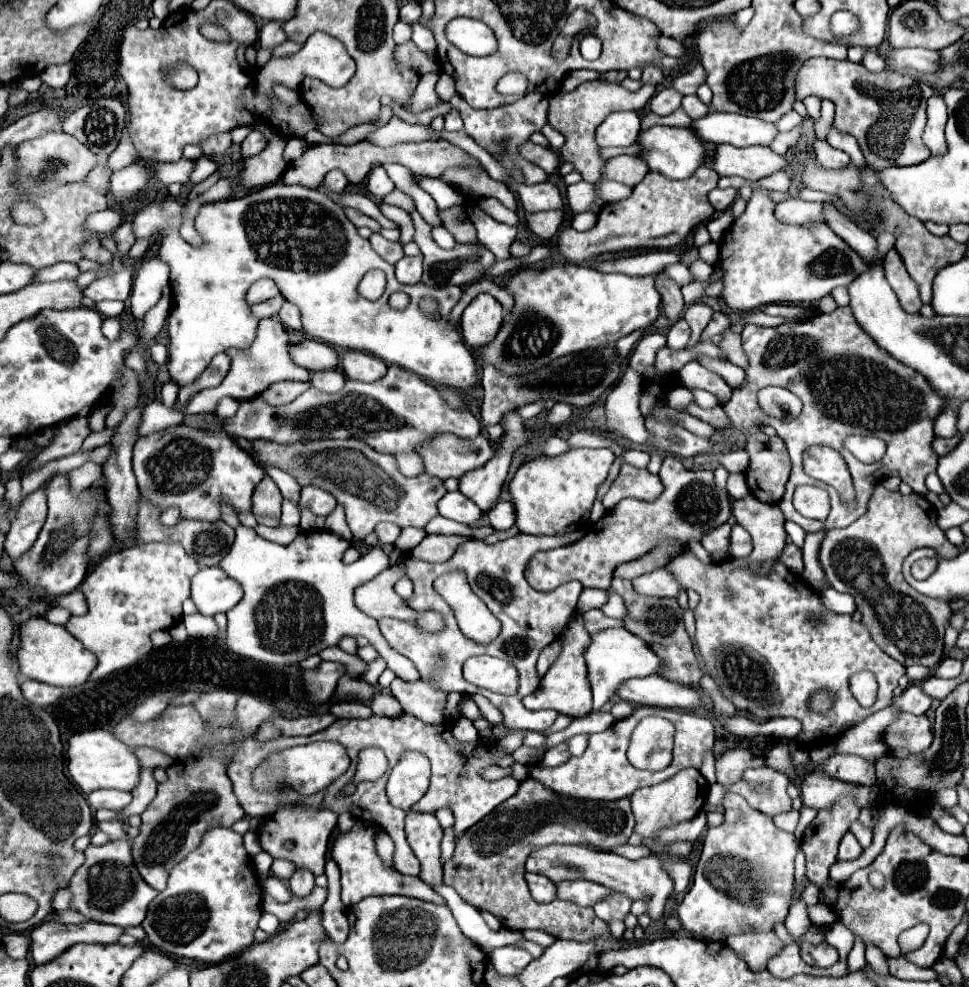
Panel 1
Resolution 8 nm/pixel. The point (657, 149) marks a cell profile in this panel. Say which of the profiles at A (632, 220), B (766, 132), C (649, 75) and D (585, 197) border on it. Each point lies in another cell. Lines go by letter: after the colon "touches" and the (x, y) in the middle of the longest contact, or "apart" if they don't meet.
A: touches (675, 179)
B: touches (697, 133)
C: apart
D: apart

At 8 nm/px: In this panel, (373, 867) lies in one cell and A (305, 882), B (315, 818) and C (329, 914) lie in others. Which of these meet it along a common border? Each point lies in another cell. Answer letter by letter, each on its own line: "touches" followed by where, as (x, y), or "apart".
A: apart
B: touches (329, 846)
C: touches (340, 881)

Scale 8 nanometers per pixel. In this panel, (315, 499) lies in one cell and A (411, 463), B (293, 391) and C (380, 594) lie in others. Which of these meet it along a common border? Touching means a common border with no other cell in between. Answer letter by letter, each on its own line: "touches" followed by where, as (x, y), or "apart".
A: apart
B: apart
C: apart

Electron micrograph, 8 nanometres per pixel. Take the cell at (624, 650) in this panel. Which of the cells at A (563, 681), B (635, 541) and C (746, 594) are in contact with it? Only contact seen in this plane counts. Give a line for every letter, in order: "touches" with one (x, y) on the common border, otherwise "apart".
A: touches (587, 673)
B: apart
C: apart

